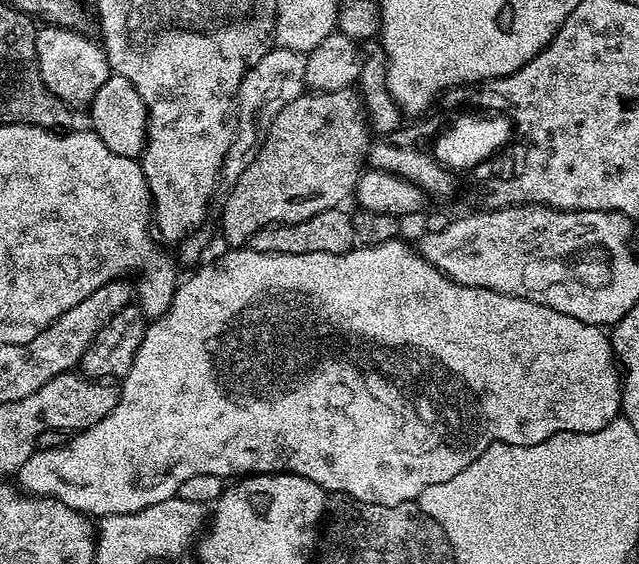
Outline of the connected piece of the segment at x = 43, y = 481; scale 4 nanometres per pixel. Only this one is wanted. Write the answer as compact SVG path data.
M396 238L374 247L357 245L345 255L336 255L335 253L272 255L271 253L255 253L248 249L229 249L226 250L226 255L219 256L214 263L202 262L194 270L198 271L190 279L182 278L178 282L174 299L171 301L165 315L152 320L146 326L143 345L139 345L139 353L135 353L133 367L127 372L124 379L120 380L117 404L112 413L107 417L103 417L103 421L91 425L85 431L76 432L72 438L59 445L58 448L43 449L42 451L34 450L32 455L24 456L20 460L21 468L17 471L18 480L16 479L16 482L30 495L58 499L63 501L63 505L67 505L76 511L82 511L82 513L90 517L136 513L149 505L158 504L159 501L166 501L167 498L176 496L177 490L183 485L183 481L188 481L191 477L198 476L199 474L217 474L222 477L229 477L229 475L233 475L232 477L244 477L254 473L302 475L311 481L315 481L315 485L319 485L327 493L349 495L353 499L358 499L364 503L374 503L375 505L399 505L400 503L414 502L423 493L423 489L427 489L431 485L439 485L443 481L455 477L455 473L467 469L467 465L471 465L471 461L475 461L475 457L479 457L484 453L492 443L539 445L543 441L547 441L547 437L558 435L561 431L595 433L599 429L603 429L603 425L607 425L611 420L618 418L622 414L621 380L623 375L614 356L610 336L602 328L593 327L590 323L584 323L567 313L559 313L555 309L551 309L547 305L539 305L535 301L511 297L486 287L472 287L471 285L456 283L455 280L446 277L438 267L433 267L428 263L414 248L412 251L407 244L401 242L400 238Z

